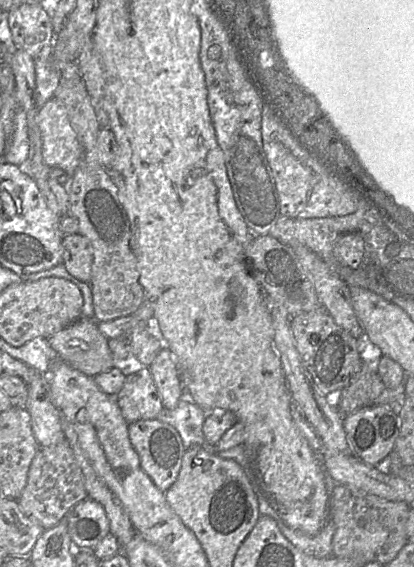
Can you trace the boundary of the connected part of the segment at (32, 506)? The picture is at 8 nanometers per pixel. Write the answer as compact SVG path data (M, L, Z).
M64 437L53 445L38 447L28 470L26 485L16 501L26 517L42 527L43 530L46 530L56 525L67 515L75 504L86 497L87 495L81 469L75 461L72 449Z

